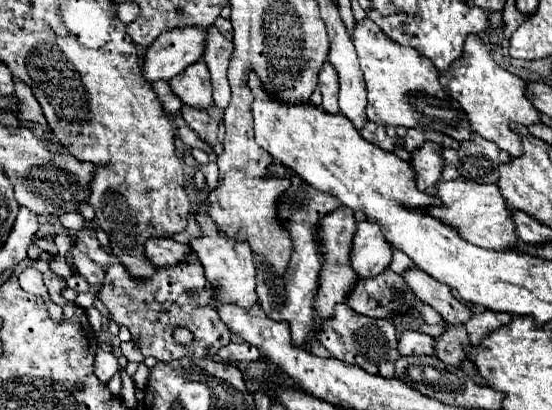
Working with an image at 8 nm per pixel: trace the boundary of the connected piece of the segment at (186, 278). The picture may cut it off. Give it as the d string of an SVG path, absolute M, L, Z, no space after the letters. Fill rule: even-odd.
M191 253L189 263L181 263L177 267L157 267L157 273L149 281L135 281L123 271L123 265L109 265L105 271L105 281L99 291L99 301L107 307L109 319L127 327L133 335L133 343L139 347L143 357L155 357L159 361L175 361L181 357L215 357L217 351L231 341L231 331L221 323L213 305L199 307L189 297L195 289L207 287L207 279L203 275L203 267L195 253ZM177 327L185 327L193 333L191 345L179 345L173 339L173 331Z

